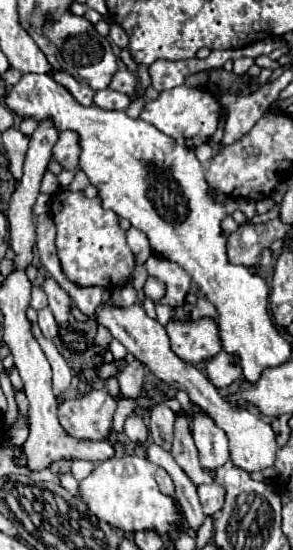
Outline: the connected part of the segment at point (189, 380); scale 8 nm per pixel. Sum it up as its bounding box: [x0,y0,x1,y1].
[96,290,276,473]

